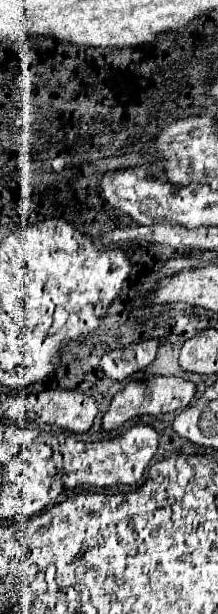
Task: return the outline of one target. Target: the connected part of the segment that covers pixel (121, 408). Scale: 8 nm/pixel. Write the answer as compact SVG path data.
M152 377L146 381L130 381L110 403L102 427L104 431L114 431L122 427L126 421L142 415L160 415L160 413L174 413L182 411L190 405L190 401L196 395L196 385L190 381L184 381L180 377Z

